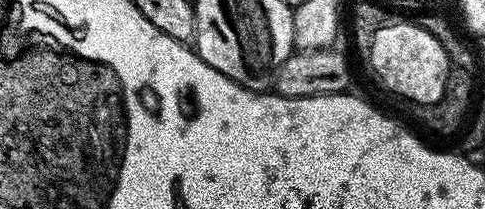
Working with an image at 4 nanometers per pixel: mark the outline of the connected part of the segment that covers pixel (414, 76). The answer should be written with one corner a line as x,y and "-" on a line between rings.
397,21
392,25
384,25
373,38
371,59
368,67
378,74
378,79
394,95
407,99
410,103
429,105
444,97
446,74
451,69
450,58
444,53
440,41
428,33
416,21
403,23

